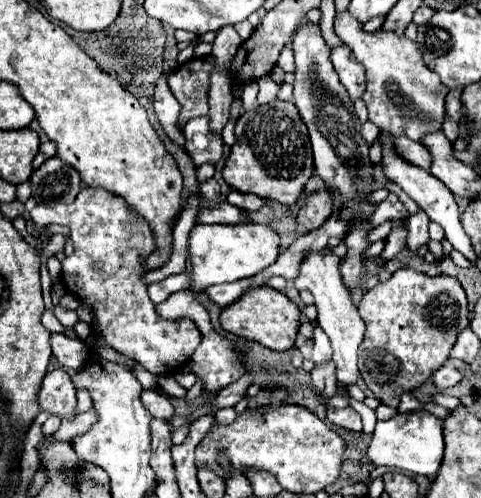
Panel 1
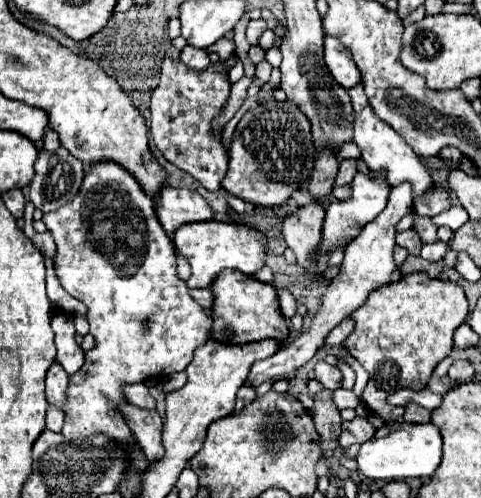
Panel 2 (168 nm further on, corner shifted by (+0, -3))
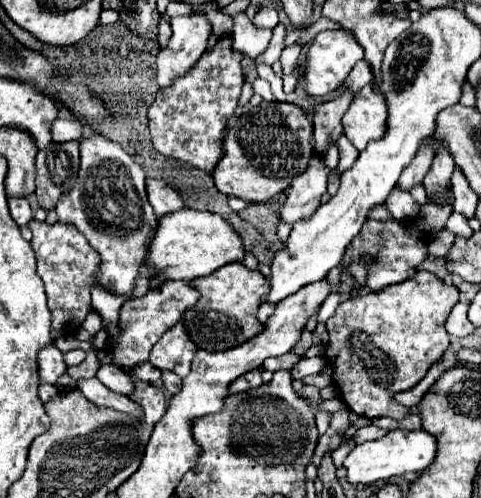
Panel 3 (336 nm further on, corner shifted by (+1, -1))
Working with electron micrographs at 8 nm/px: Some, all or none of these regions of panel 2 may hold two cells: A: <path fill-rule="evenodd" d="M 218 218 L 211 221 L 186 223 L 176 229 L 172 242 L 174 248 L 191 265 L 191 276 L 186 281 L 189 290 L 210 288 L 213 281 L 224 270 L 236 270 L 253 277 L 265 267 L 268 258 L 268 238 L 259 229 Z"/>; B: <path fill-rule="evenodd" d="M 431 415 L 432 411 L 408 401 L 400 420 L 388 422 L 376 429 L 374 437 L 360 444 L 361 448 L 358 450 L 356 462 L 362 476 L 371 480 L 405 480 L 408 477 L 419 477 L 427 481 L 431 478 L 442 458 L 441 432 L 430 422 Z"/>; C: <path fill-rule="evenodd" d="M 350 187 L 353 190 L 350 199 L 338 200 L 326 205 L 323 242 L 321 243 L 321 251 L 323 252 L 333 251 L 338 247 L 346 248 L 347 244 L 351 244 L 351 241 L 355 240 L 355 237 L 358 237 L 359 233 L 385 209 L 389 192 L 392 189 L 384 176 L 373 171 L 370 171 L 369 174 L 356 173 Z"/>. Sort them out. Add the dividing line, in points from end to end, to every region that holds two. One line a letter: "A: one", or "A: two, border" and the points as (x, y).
A: one
B: two, border (401, 419), (408, 422), (429, 422)
C: one

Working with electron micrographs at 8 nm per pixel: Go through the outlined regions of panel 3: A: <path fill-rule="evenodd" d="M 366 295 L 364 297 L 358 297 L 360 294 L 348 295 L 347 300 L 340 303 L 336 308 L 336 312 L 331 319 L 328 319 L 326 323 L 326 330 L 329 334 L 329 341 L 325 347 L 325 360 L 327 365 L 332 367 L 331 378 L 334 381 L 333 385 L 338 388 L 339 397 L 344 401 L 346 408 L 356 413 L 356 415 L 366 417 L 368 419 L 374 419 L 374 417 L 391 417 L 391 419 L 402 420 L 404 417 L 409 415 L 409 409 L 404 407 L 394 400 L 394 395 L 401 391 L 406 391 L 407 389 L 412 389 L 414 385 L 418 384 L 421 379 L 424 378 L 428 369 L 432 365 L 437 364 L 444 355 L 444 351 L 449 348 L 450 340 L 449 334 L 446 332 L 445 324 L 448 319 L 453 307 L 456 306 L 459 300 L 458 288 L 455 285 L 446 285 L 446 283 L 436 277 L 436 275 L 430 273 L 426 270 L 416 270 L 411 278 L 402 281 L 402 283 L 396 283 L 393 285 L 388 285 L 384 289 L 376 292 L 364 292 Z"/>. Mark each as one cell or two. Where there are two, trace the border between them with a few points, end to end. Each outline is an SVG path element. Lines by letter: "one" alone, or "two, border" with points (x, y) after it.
A: one

